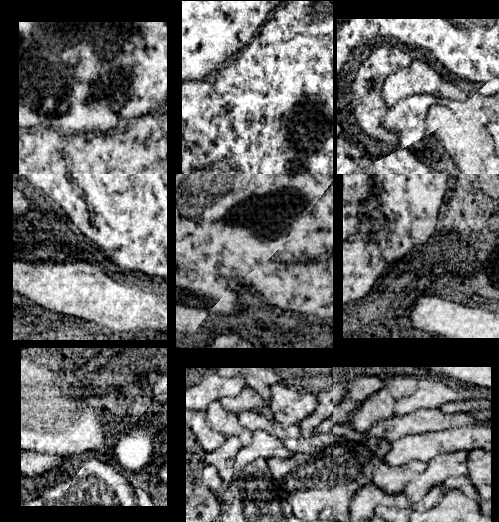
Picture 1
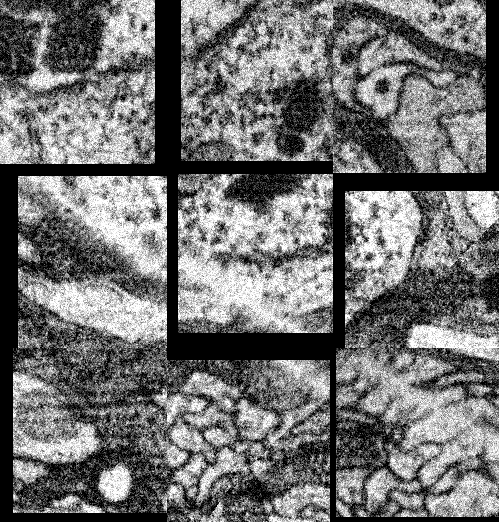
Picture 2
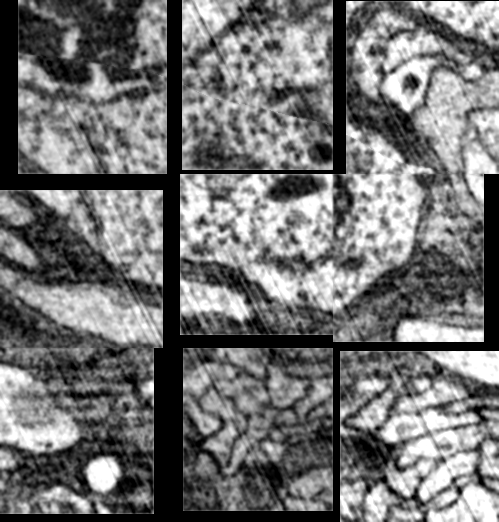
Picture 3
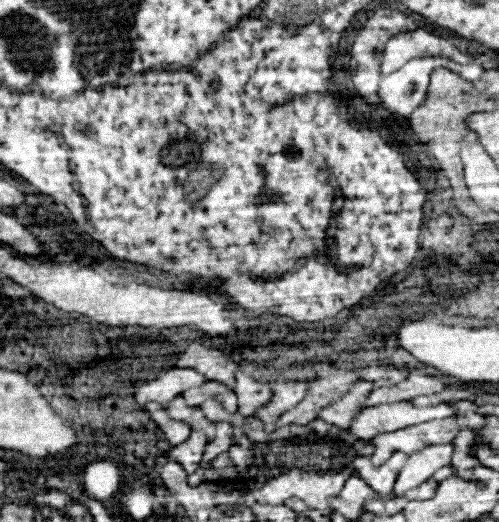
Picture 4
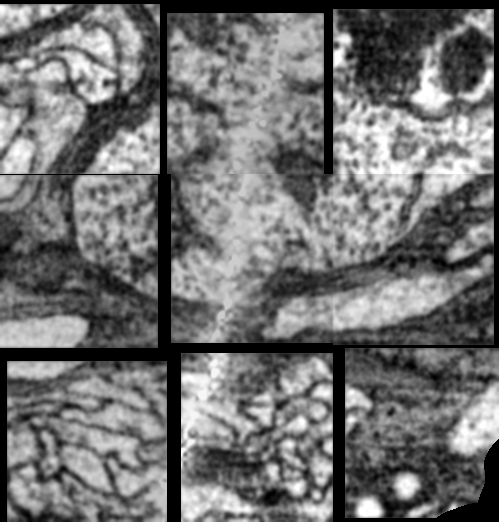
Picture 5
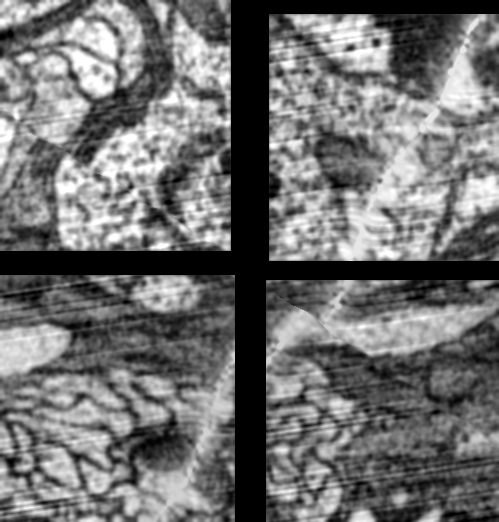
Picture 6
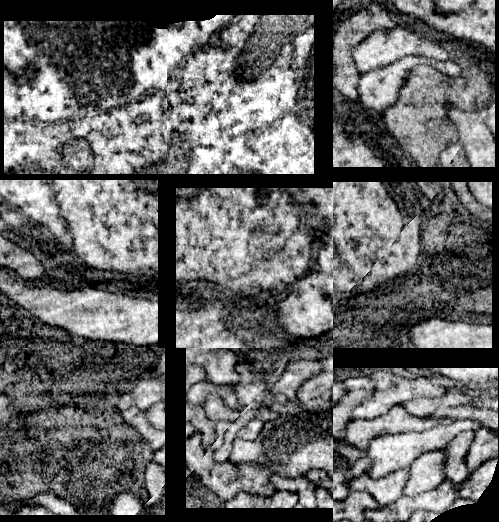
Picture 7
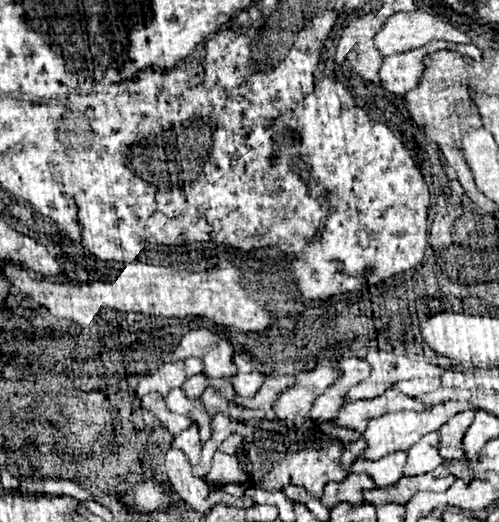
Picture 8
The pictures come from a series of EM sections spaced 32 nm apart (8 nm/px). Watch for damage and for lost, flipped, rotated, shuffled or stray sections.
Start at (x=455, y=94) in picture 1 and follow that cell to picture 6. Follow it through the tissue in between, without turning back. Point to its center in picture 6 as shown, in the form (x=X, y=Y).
(x=95, y=35)

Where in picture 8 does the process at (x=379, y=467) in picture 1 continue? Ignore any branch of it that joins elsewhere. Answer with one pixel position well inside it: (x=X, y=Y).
(x=386, y=472)

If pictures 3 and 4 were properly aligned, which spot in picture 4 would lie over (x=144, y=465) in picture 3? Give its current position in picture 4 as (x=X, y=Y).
(x=143, y=470)

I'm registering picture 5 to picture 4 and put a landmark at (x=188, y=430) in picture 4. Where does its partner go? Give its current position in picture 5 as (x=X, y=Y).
(x=321, y=444)

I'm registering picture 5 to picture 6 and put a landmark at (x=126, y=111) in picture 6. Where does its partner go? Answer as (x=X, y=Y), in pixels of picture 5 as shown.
(x=127, y=115)

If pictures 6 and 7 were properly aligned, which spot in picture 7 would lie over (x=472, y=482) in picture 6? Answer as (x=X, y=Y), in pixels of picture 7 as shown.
(x=16, y=468)

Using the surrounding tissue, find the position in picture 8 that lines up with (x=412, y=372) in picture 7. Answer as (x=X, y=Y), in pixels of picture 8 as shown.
(x=412, y=353)

